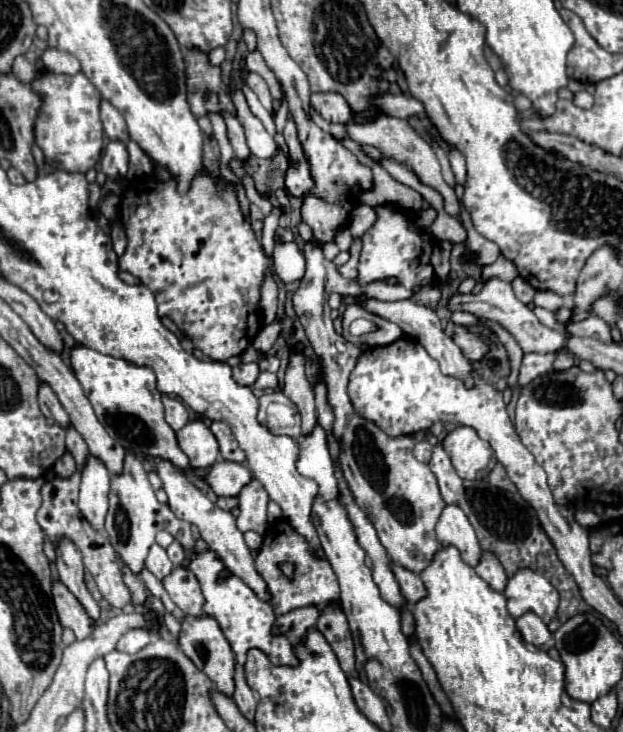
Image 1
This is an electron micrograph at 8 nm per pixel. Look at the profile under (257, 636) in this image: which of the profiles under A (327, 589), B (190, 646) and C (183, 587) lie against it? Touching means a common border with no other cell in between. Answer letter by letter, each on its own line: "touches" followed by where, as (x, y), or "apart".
A: touches (272, 608)
B: touches (224, 635)
C: touches (200, 588)

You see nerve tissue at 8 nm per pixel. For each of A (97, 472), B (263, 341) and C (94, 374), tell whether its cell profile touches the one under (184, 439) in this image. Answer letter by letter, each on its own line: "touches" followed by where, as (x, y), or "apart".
A: apart
B: apart
C: touches (183, 451)

